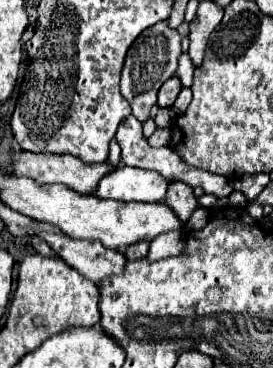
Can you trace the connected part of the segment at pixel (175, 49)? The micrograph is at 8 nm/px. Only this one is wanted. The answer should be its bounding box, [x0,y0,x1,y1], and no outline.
[120,20,182,122]

